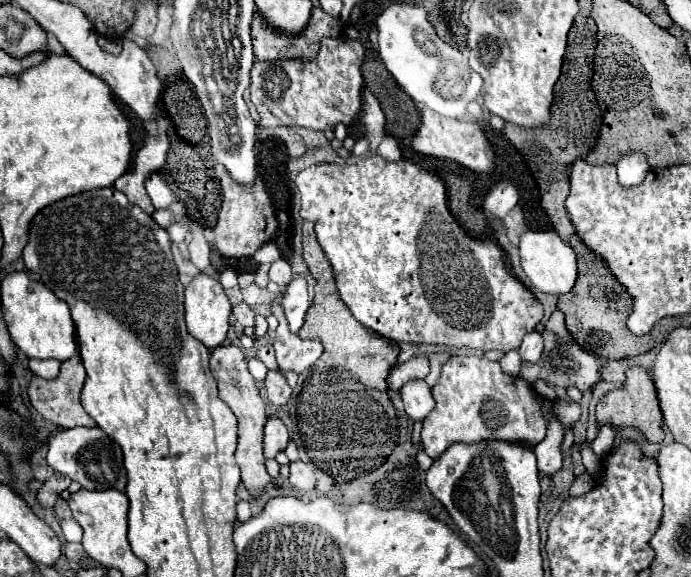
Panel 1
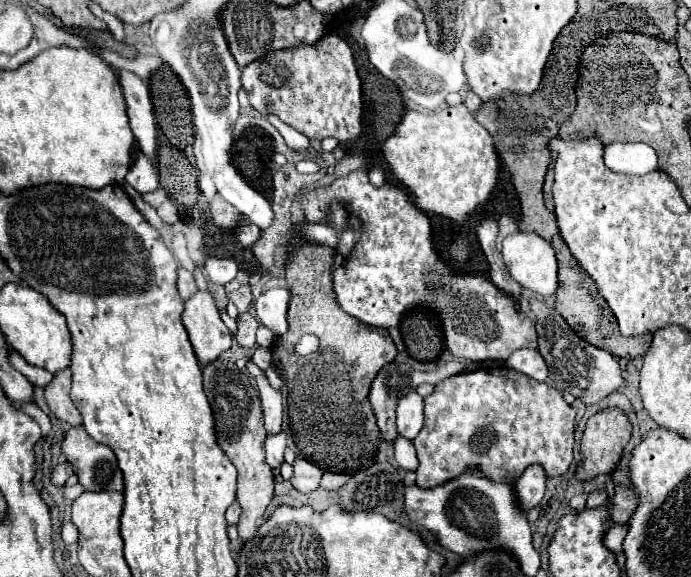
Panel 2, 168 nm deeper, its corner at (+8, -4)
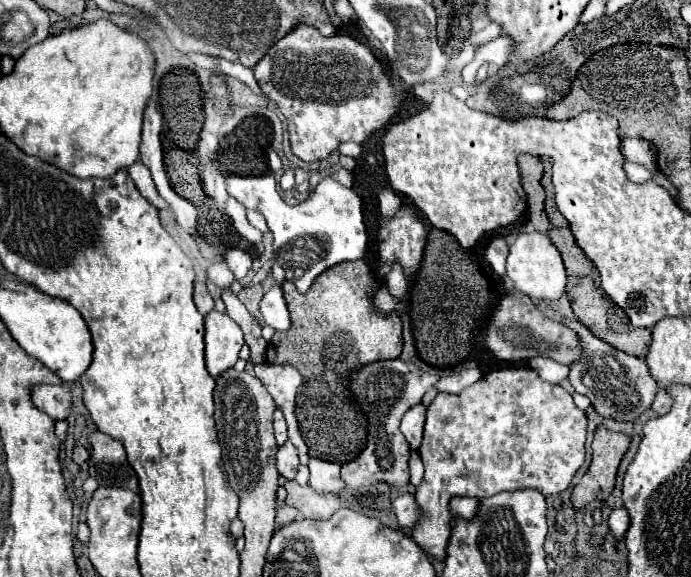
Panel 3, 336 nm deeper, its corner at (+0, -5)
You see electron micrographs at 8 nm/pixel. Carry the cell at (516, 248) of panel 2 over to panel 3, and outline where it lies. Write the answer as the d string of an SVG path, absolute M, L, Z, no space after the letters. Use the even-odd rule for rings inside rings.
M542 231L520 233L516 243L510 247L510 255L506 261L506 277L512 281L514 289L526 293L530 299L556 301L562 297L566 287L566 271L558 249L552 245L550 237Z

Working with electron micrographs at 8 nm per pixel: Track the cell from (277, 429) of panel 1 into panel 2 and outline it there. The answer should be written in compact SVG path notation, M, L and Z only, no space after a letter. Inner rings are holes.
M268 434L264 440L264 450L266 450L266 464L270 468L280 468L284 462L284 448L286 448L286 434Z

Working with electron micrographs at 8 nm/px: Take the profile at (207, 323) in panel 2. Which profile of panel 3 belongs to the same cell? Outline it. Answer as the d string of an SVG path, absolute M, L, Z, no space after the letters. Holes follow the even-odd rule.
M212 311L204 319L204 327L206 369L216 379L234 367L244 337L240 327L226 313Z

